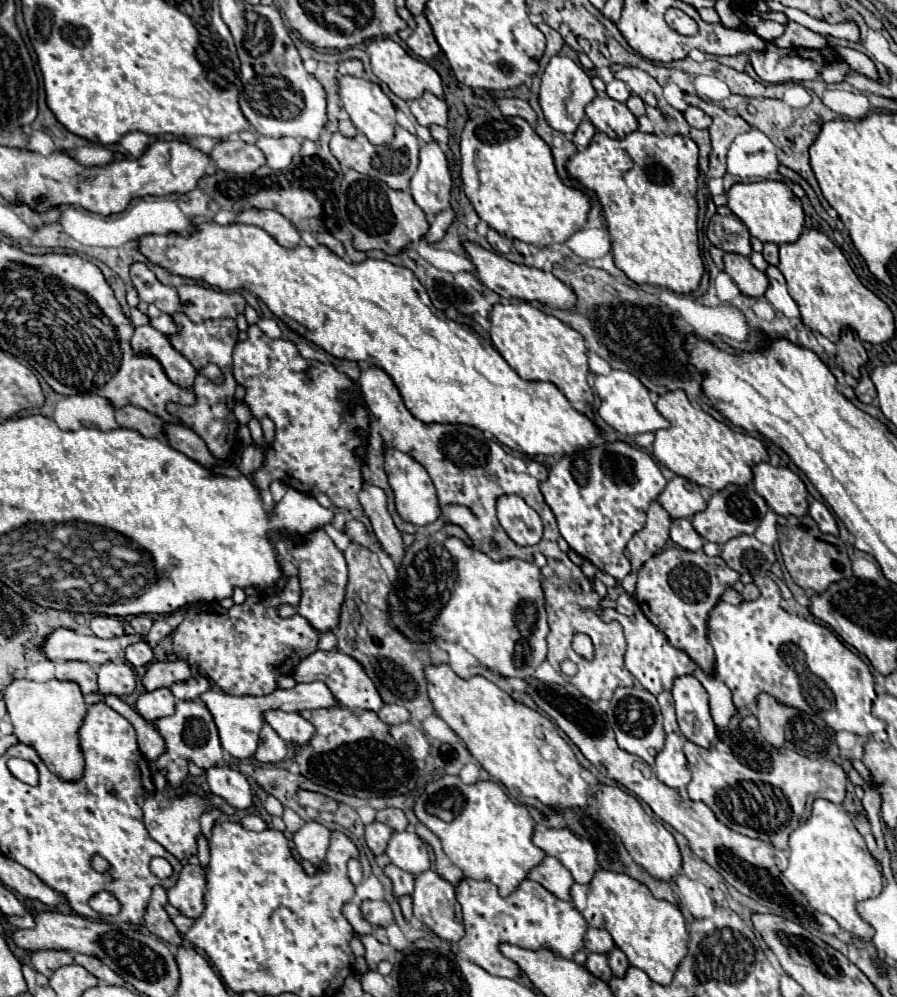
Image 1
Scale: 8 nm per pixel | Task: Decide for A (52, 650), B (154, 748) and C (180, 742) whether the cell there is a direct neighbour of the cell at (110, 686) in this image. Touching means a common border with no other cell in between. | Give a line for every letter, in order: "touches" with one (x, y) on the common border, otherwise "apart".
A: touches (109, 661)
B: touches (114, 695)
C: apart

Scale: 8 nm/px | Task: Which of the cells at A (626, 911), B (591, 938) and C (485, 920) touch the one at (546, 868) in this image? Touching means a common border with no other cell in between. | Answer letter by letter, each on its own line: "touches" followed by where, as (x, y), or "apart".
A: touches (569, 891)
B: apart
C: touches (547, 890)

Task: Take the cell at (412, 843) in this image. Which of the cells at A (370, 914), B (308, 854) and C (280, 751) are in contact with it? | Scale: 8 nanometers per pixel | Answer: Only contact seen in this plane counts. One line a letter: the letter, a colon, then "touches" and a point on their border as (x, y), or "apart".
A: apart
B: apart
C: apart

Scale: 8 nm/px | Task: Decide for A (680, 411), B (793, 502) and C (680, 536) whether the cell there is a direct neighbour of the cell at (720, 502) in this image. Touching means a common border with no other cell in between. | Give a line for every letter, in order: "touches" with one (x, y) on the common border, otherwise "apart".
A: touches (731, 484)
B: touches (760, 495)
C: touches (696, 531)

